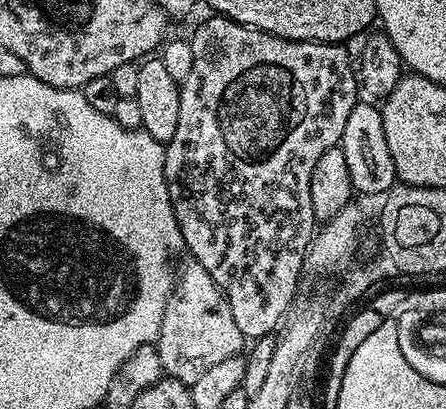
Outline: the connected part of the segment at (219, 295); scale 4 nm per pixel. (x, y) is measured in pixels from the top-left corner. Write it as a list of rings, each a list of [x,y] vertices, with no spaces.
[[[186,259],[182,270],[179,273],[177,270],[156,344],[163,374],[189,386],[214,364],[224,363],[224,359],[232,359],[243,352],[244,338],[240,327],[236,327],[236,319],[232,319],[232,307],[228,307],[222,289],[198,261]]]

